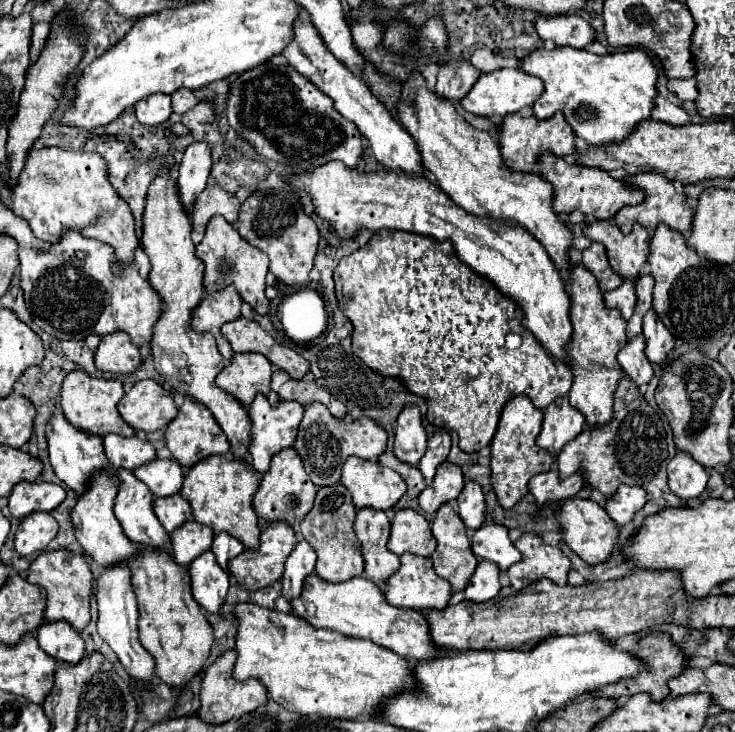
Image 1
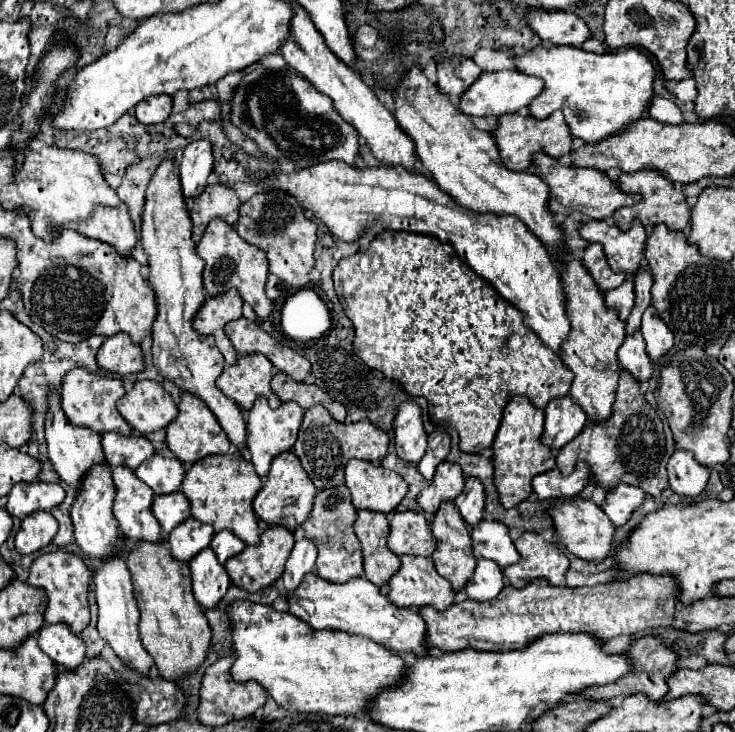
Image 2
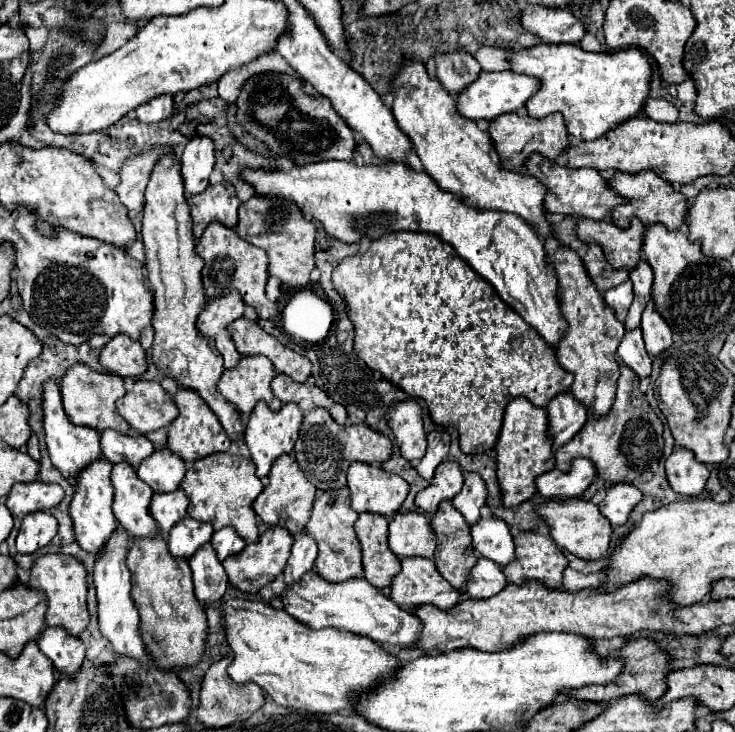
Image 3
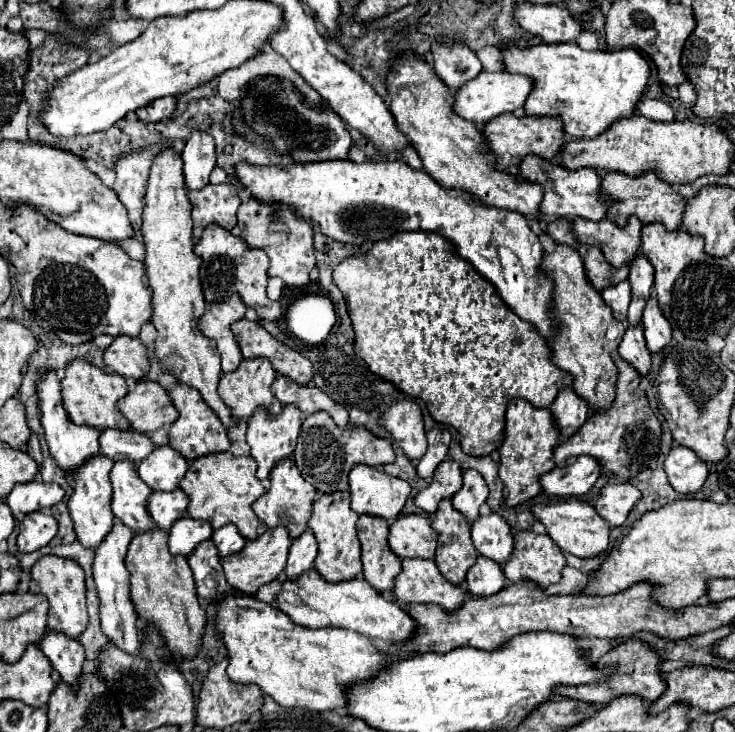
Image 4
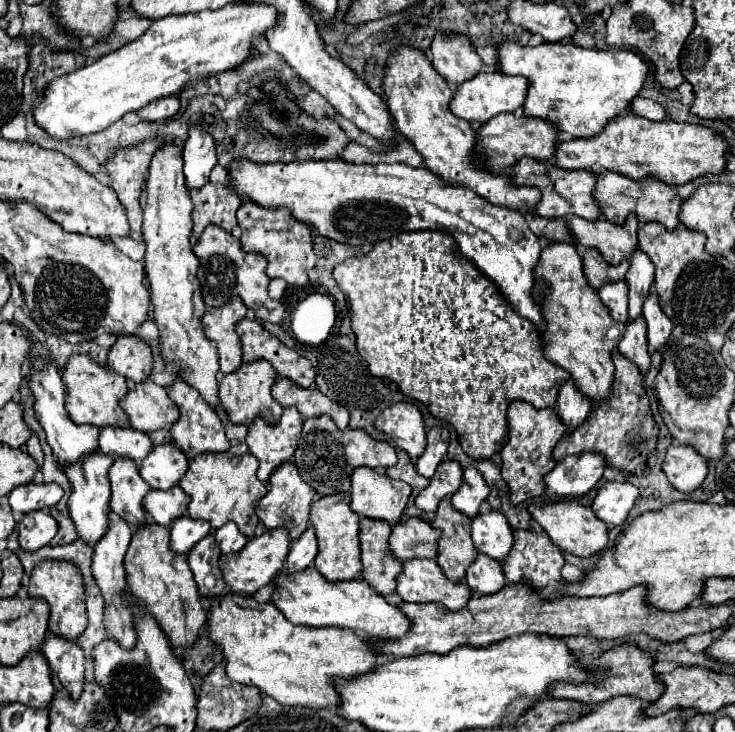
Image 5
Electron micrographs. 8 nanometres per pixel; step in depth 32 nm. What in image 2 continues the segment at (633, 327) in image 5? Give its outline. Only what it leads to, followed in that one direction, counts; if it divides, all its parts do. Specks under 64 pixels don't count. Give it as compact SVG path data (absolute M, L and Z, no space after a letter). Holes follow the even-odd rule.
M636 332L634 336L626 336L624 344L618 350L620 366L630 372L638 382L646 382L652 378L652 362L644 350L644 336Z

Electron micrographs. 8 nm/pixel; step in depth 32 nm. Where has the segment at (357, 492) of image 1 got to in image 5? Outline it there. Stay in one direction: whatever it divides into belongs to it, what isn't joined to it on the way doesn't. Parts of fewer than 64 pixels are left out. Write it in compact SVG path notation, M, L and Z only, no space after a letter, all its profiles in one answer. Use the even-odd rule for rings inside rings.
M356 468L356 472L350 476L350 482L350 508L356 514L386 520L388 524L396 524L402 518L402 510L412 492L406 482L394 480L372 468Z

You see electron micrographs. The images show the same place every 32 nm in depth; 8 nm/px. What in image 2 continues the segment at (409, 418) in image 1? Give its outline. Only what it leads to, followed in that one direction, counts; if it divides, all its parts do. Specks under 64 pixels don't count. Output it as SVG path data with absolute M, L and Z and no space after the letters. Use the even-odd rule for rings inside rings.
M404 402L394 418L396 454L400 460L418 464L426 452L426 432L422 426L420 406L416 402Z

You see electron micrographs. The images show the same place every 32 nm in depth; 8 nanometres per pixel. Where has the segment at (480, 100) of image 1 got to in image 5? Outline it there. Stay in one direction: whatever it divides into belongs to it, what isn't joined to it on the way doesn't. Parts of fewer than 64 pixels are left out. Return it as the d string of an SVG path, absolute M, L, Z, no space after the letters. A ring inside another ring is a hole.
M480 72L472 80L466 80L464 84L458 86L450 102L450 110L458 118L464 118L466 122L484 124L502 112L514 112L516 108L520 108L526 100L526 94L528 94L528 80L524 76L508 76L502 72L492 72L492 74Z

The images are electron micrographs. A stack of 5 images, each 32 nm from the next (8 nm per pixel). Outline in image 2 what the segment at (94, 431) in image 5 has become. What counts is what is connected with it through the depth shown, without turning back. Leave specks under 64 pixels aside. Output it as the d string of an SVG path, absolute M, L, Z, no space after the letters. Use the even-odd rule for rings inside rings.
M52 392L50 394L50 412L48 412L48 418L46 418L46 442L48 442L48 456L50 456L50 462L54 466L54 470L58 472L58 476L68 484L72 486L74 490L80 490L80 484L86 476L86 472L90 472L90 468L98 466L98 464L104 464L104 452L100 448L100 440L102 436L88 430L88 428L78 428L78 426L72 426L68 422L68 418L64 416L62 408L60 408L60 400L58 400L58 394Z

